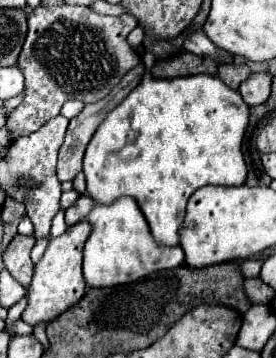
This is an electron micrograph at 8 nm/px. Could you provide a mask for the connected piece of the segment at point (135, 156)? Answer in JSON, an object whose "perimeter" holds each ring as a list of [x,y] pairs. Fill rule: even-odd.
{"perimeter":[[[147,72],[141,84],[99,124],[93,134],[83,172],[87,178],[87,196],[97,204],[109,204],[119,196],[137,200],[151,234],[159,246],[179,246],[179,230],[183,224],[189,196],[207,186],[239,186],[247,180],[247,166],[241,152],[241,142],[249,124],[249,106],[241,94],[225,86],[217,76],[185,76],[171,80],[155,80]]]}

